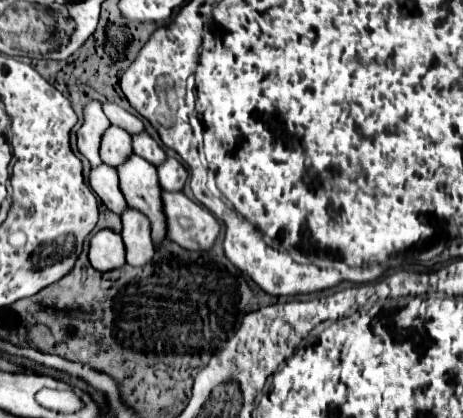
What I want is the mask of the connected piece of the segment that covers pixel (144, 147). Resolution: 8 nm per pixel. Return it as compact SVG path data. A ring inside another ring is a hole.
M142 130L142 134L134 134L132 136L132 148L134 148L136 154L140 154L142 158L146 158L154 166L158 166L160 162L164 162L164 158L166 158L162 146L146 130Z

